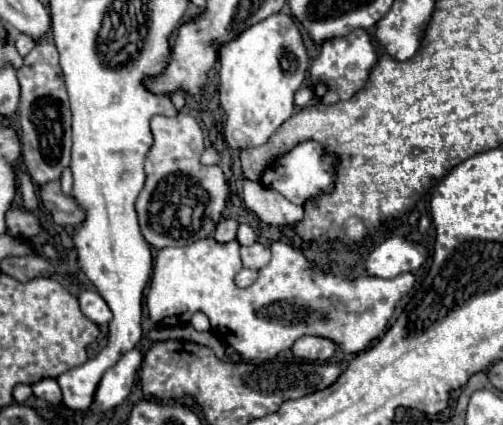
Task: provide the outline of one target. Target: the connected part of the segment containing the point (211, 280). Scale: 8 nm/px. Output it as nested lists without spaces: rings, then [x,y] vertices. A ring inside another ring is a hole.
[[[213,237],[201,239],[193,245],[185,247],[169,247],[169,249],[159,249],[153,265],[153,277],[149,281],[149,291],[147,291],[147,309],[149,309],[149,319],[155,325],[161,327],[173,327],[175,317],[183,323],[191,319],[195,311],[203,311],[209,321],[211,321],[211,331],[219,333],[221,339],[231,345],[243,359],[253,361],[253,363],[263,363],[277,353],[291,349],[295,339],[303,335],[313,335],[313,337],[327,337],[331,339],[337,347],[341,347],[343,353],[357,355],[369,347],[373,339],[377,339],[397,305],[397,301],[413,287],[415,277],[411,273],[401,273],[395,279],[379,279],[379,277],[357,277],[357,279],[343,279],[333,273],[325,273],[315,267],[313,261],[309,261],[301,251],[291,249],[287,243],[281,241],[271,241],[271,263],[259,271],[259,281],[255,281],[247,289],[239,289],[234,283],[236,273],[242,269],[240,257],[240,245],[237,240],[229,243],[219,243],[213,241]],[[349,301],[367,301],[365,311],[351,311]]]

